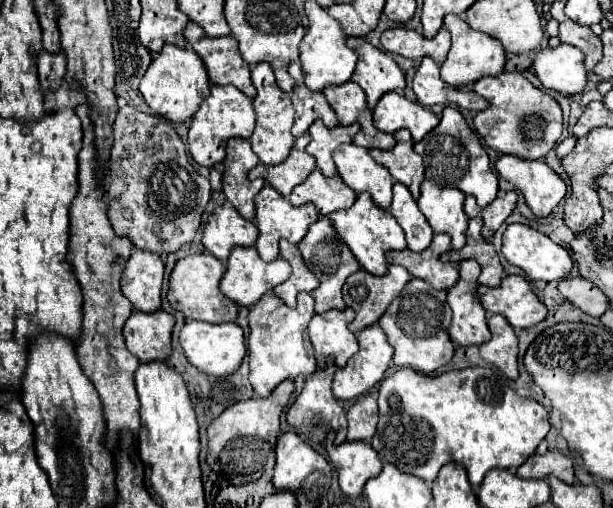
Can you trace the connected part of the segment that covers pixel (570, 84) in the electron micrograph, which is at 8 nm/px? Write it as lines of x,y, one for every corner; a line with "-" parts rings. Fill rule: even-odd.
569,44
539,50
533,60
533,70
545,88
561,94
579,94
587,86
583,52

